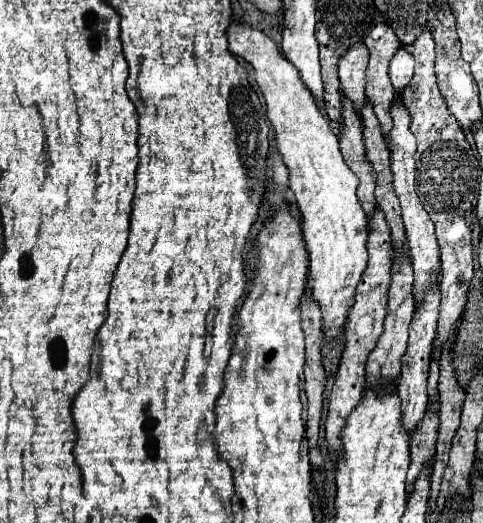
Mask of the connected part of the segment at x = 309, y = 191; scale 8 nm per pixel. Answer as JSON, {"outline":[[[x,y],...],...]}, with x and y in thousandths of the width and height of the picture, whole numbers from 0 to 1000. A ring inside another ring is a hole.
{"outline":[[[499,40],[474,44],[470,71],[474,98],[524,128],[528,155],[549,185],[553,224],[569,247],[573,289],[598,323],[598,361],[611,369],[627,411],[627,449],[644,488],[640,545],[648,572],[665,587],[669,637],[677,652],[702,652],[723,591],[731,587],[735,549],[760,511],[760,411],[735,373],[743,342],[714,315],[702,266],[656,208],[631,159],[623,159],[619,136],[578,101],[573,86],[545,59]]]}

